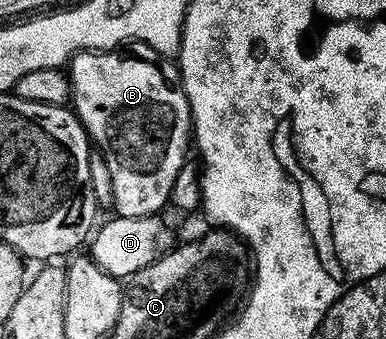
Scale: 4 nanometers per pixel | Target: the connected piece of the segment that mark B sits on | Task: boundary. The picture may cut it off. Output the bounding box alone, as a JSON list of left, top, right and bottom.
[69,47,193,216]

